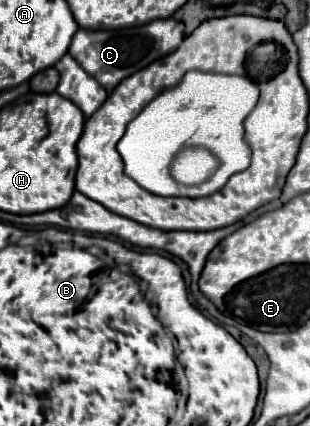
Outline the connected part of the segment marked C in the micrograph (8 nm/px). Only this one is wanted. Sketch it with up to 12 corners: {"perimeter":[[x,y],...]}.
{"perimeter":[[176,19],[78,29],[68,53],[108,93],[184,41]]}

